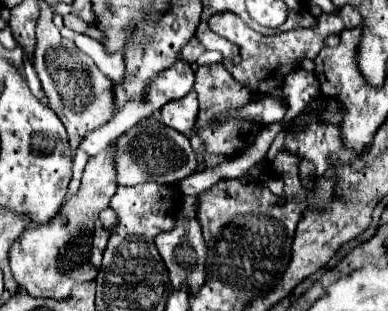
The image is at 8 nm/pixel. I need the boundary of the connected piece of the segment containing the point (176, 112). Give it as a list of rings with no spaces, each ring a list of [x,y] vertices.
[[[190,90],[184,98],[168,102],[162,110],[160,110],[160,120],[170,126],[170,128],[178,128],[178,132],[188,136],[191,146],[200,146],[200,138],[192,135],[192,126],[198,118],[198,98],[196,92]]]

